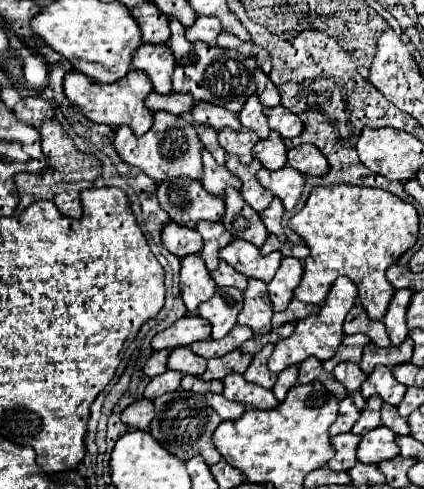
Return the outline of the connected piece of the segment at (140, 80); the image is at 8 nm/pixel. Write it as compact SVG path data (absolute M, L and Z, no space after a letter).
M74 70L68 72L64 78L64 92L68 100L74 102L80 108L80 112L96 124L106 124L112 128L120 128L126 124L134 130L136 136L142 136L152 128L152 112L144 106L146 96L152 92L152 82L140 70L130 70L128 76L116 80L114 84L100 84Z

